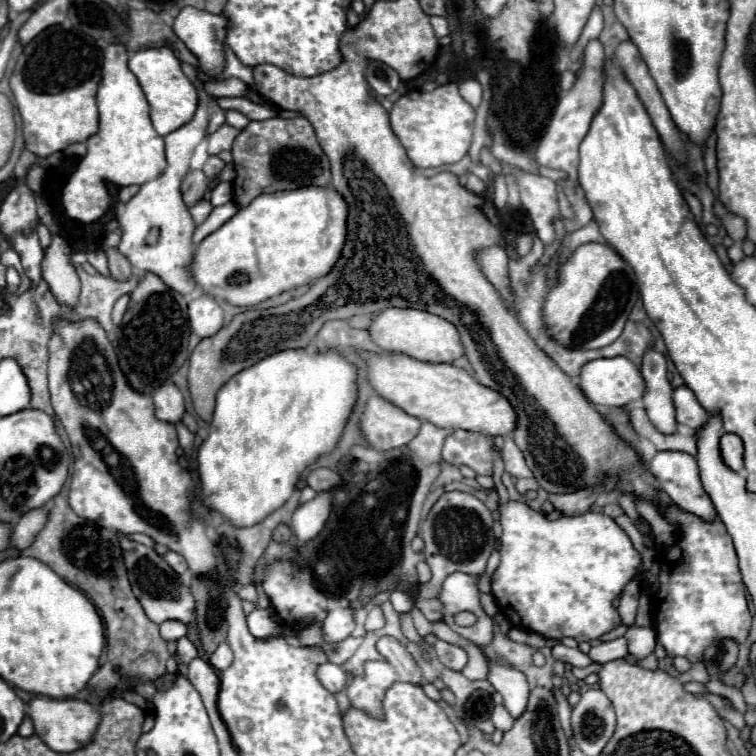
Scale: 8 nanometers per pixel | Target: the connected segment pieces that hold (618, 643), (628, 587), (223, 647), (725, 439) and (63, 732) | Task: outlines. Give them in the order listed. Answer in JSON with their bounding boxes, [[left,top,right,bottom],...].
[[589,636,629,664],[619,578,641,626],[209,642,233,672],[721,434,743,472],[27,696,101,752]]

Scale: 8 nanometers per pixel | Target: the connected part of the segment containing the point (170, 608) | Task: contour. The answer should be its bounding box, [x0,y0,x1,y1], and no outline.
[119,536,195,626]

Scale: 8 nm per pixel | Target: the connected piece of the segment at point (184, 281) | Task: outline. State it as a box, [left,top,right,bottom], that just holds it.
[116,92,207,294]

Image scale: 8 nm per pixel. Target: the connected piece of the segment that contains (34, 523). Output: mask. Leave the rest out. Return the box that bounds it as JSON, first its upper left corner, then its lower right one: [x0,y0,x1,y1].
[11,506,47,550]

